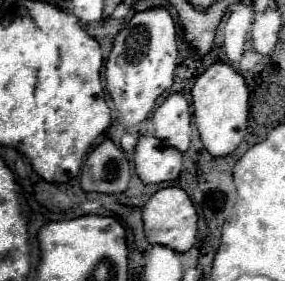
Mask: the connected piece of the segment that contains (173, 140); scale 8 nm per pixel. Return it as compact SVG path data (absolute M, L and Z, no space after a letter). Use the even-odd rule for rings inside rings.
M172 92L152 114L154 134L162 138L168 146L174 146L182 152L188 150L190 132L192 132L192 114L188 100L182 92Z

